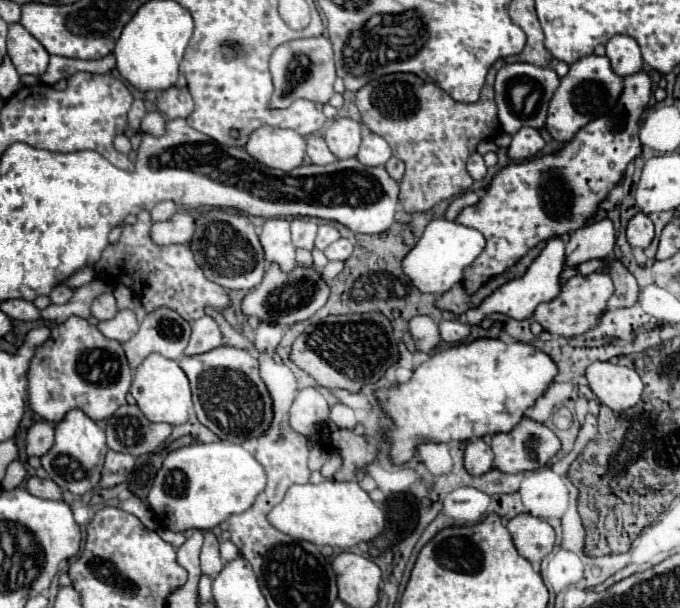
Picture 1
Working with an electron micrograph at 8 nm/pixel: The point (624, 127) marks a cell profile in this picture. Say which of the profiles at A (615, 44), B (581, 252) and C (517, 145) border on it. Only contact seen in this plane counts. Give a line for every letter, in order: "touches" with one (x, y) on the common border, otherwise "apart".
A: touches (633, 73)
B: touches (581, 227)
C: touches (526, 158)

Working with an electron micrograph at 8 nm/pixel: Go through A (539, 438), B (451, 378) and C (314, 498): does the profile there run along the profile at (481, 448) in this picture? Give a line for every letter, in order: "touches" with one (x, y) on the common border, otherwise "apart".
A: touches (490, 447)
B: touches (475, 438)
C: apart

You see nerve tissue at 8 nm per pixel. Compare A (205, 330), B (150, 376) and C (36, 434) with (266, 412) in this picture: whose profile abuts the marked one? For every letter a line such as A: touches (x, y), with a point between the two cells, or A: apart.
A: touches (204, 353)
B: touches (186, 375)
C: apart

